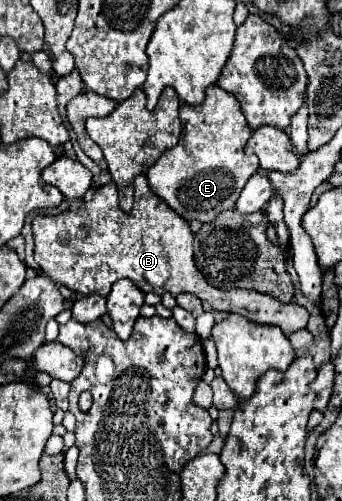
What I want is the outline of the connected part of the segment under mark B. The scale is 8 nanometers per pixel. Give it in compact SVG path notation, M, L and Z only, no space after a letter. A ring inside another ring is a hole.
M144 174L136 178L134 208L130 214L118 210L116 184L110 182L98 190L98 198L84 202L74 212L36 216L32 220L32 232L36 242L34 260L40 270L54 282L64 284L82 296L106 296L116 280L128 278L142 292L156 292L160 296L164 292L172 292L174 296L190 292L210 304L216 312L240 314L256 324L280 326L286 336L308 324L308 310L294 302L280 304L272 296L246 288L221 290L210 286L194 262L194 234L190 224L152 194Z

